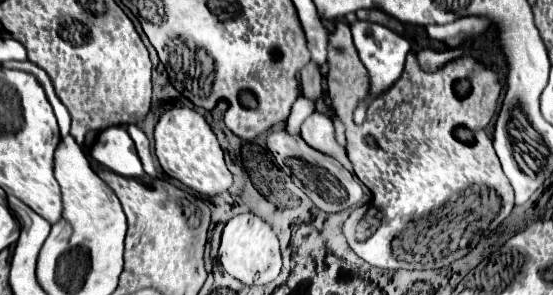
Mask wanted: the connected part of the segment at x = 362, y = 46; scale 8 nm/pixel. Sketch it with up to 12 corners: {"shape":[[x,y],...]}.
{"shape":[[356,20],[354,46],[370,74],[370,96],[400,78],[410,42]]}

